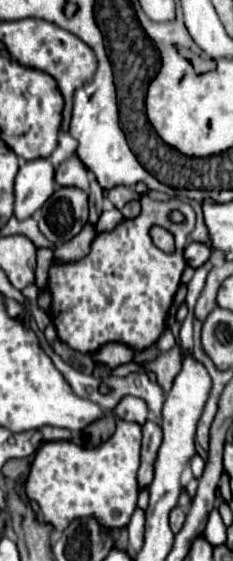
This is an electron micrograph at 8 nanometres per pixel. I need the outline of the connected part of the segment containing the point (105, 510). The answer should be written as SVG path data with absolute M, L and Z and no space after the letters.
M118 420L116 432L110 440L102 442L94 450L84 450L72 442L46 442L38 448L32 472L26 482L26 494L30 500L38 502L42 518L54 526L54 530L64 530L74 518L94 516L100 520L102 526L110 530L120 530L128 524L132 512L136 510L138 500L138 466L140 466L140 440L142 440L142 426L138 422L124 422Z

